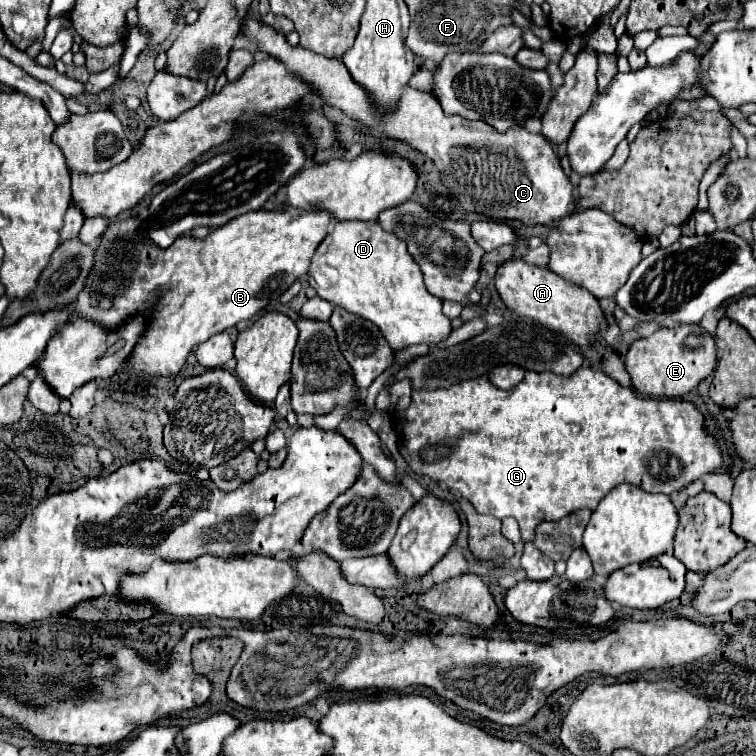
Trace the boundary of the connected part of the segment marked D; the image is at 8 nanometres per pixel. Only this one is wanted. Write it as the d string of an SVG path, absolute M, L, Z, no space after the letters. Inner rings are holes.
M337 221L335 227L325 235L323 243L319 243L311 267L307 273L309 285L315 289L315 293L333 303L335 307L341 307L349 313L355 313L371 323L375 323L385 339L389 341L393 351L401 351L409 345L417 343L427 343L427 345L437 345L439 341L447 339L451 333L451 321L441 313L441 299L431 295L425 289L423 275L419 265L411 259L407 245L397 239L395 233L387 233L381 229L377 221L367 223L367 221Z

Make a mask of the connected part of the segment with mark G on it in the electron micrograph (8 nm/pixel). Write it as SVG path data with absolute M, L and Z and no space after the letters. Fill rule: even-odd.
M579 367L571 377L561 377L551 371L527 371L523 381L513 387L511 391L503 391L493 387L493 383L485 377L477 379L467 379L461 383L455 383L445 389L413 389L411 391L411 405L403 411L401 415L401 437L399 437L399 453L407 461L413 473L417 475L427 475L429 479L435 479L439 483L445 483L451 491L459 493L463 499L467 499L477 513L487 513L497 519L505 517L515 517L521 529L523 541L533 541L535 529L541 521L559 521L561 517L569 515L571 511L577 509L595 509L597 503L607 495L613 487L621 485L623 481L629 485L637 485L639 489L647 493L663 493L663 495L673 495L679 491L679 487L703 477L705 473L713 473L717 467L721 467L723 457L719 453L719 447L715 445L715 439L703 429L703 415L695 409L693 403L687 401L671 401L671 399L647 399L637 395L633 389L621 387L615 379L609 375L595 371L591 367Z

